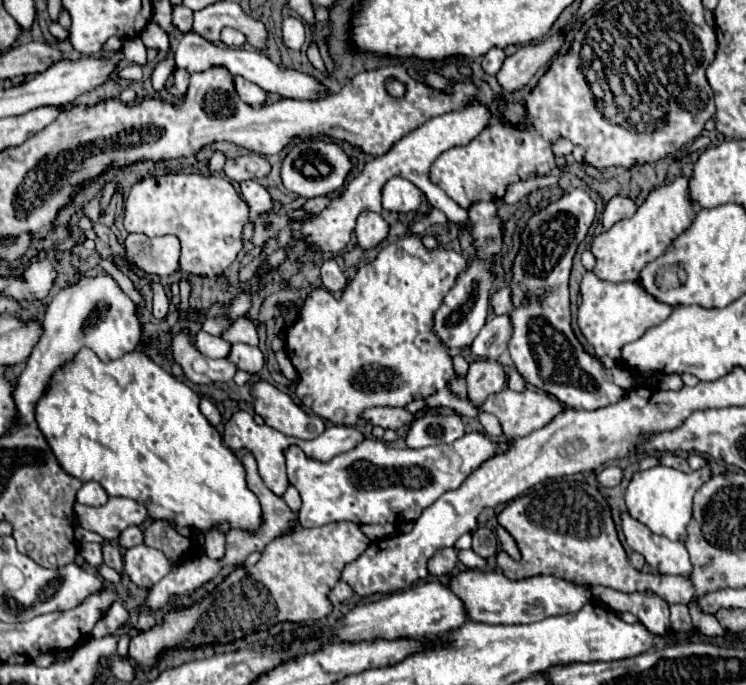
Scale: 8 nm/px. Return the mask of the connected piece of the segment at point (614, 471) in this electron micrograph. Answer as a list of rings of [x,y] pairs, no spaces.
[[[607,466],[607,468],[603,468],[601,472],[597,472],[595,478],[597,478],[597,482],[603,484],[605,488],[615,488],[615,486],[619,486],[619,482],[621,482],[621,478],[623,478],[623,470],[617,468],[617,466]]]

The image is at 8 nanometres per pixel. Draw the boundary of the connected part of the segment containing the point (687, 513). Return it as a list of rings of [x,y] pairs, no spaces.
[[[655,466],[645,472],[635,472],[627,492],[625,492],[625,504],[633,518],[643,522],[651,532],[661,534],[669,540],[687,540],[687,524],[691,520],[691,508],[693,508],[693,494],[697,488],[711,476],[711,468],[703,466],[699,470],[693,470],[691,474],[685,474],[675,468],[667,466]]]

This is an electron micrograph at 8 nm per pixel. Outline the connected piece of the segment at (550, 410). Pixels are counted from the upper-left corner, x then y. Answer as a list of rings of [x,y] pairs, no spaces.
[[[505,388],[491,394],[483,402],[481,410],[493,414],[501,422],[507,438],[515,438],[543,428],[563,410],[563,406],[553,396],[537,388],[527,388],[525,392]]]

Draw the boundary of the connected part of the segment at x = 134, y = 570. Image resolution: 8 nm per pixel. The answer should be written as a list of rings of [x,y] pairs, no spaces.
[[[145,544],[125,550],[123,560],[125,560],[125,574],[129,576],[129,580],[139,588],[147,590],[153,588],[171,570],[171,564],[165,558],[165,554]]]

